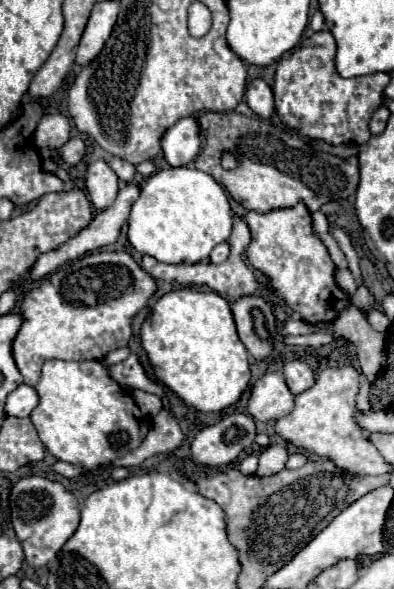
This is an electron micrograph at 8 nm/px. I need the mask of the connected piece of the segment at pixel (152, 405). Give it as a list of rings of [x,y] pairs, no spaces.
[[[134,389],[134,391],[132,391],[132,399],[134,399],[136,405],[140,407],[140,411],[146,413],[146,415],[156,415],[156,413],[162,409],[160,397],[156,397],[156,395],[152,395],[152,393],[144,393],[144,391],[140,391],[140,389]]]

